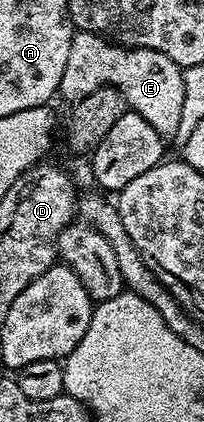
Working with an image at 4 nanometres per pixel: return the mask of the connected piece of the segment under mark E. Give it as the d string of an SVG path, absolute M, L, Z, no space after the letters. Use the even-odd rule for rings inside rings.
M76 31L70 40L68 62L61 76L60 97L76 102L105 86L119 90L124 103L152 124L164 139L175 136L184 108L182 67L163 52L133 49L113 43L99 34Z

